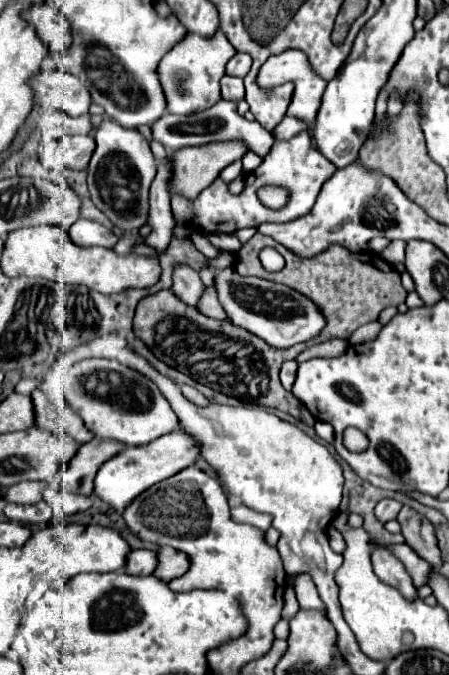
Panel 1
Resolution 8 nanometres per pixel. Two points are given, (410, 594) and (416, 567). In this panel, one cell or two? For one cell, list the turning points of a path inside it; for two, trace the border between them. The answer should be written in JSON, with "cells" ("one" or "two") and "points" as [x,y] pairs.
{"cells":"two","points":[[384,546],[395,558],[398,558],[403,563],[404,569],[407,569],[413,584],[418,588]]}

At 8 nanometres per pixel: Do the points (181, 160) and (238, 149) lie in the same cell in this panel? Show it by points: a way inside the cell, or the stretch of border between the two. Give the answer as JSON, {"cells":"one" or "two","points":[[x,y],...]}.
{"cells":"one","points":[[209,155]]}

